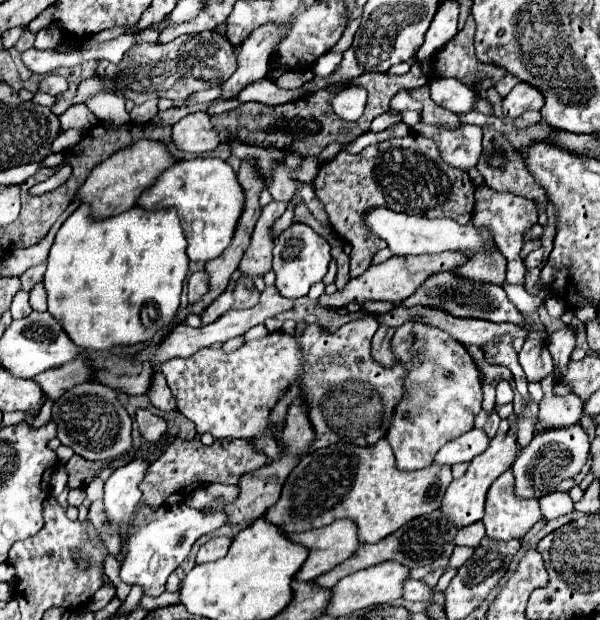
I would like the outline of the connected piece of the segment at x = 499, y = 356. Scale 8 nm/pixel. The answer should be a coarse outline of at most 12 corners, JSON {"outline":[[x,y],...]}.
{"outline":[[511,338],[487,344],[483,350],[493,364],[505,364],[513,372],[523,406],[531,402],[527,378],[519,364]]}

